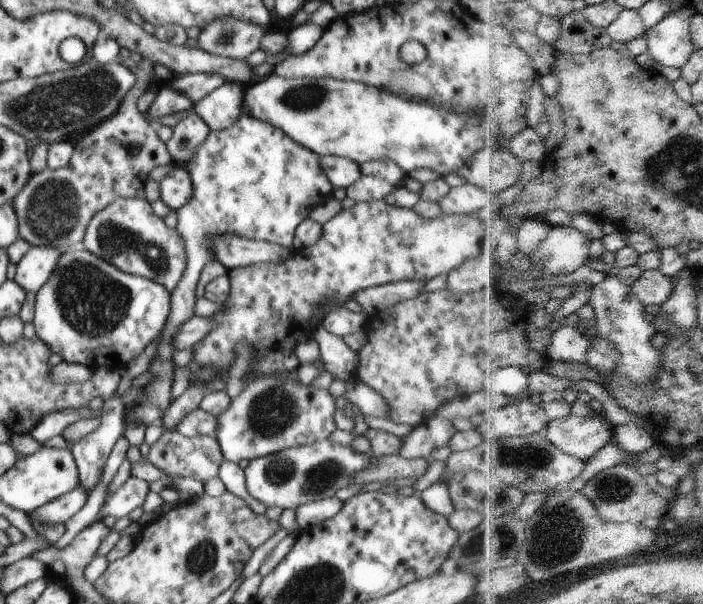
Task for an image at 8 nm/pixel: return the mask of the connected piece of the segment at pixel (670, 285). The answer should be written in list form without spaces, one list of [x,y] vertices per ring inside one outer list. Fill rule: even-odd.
[[[658,269],[654,271],[646,271],[635,285],[632,285],[633,293],[645,305],[663,304],[675,295],[675,278],[667,277]]]

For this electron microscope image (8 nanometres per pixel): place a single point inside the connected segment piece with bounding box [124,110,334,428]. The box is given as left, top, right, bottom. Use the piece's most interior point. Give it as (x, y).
(252, 180)

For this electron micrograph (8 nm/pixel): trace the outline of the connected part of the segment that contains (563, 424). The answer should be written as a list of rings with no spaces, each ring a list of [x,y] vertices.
[[[572,414],[552,421],[544,434],[564,452],[586,461],[608,442],[613,442],[614,426],[605,416]]]

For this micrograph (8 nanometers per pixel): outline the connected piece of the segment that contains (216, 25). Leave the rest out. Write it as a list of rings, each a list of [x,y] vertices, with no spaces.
[[[224,17],[207,24],[197,40],[199,49],[210,54],[246,60],[259,51],[265,33],[266,30],[255,24]]]

